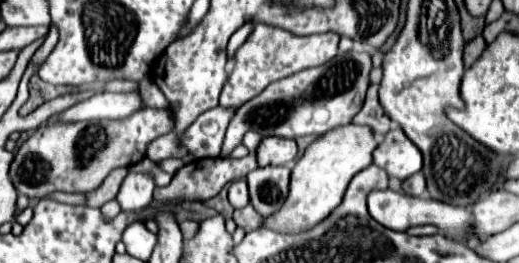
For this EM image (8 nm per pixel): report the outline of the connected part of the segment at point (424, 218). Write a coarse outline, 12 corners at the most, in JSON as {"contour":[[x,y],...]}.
{"contour":[[393,189],[367,197],[369,215],[387,229],[433,223],[465,239],[467,207],[411,197]]}

